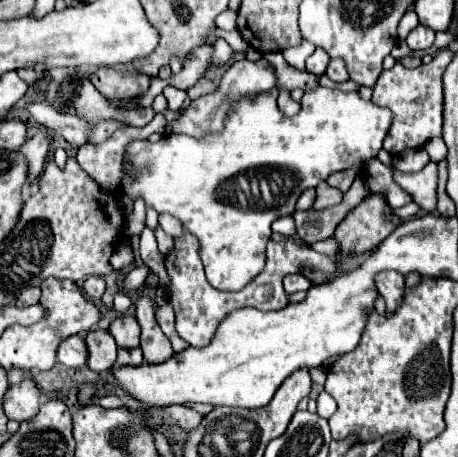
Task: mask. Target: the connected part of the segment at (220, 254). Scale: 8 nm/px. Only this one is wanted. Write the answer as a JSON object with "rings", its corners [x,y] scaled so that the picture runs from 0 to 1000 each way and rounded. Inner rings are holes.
{"rings":[[[692,190],[688,199],[670,199],[666,212],[657,217],[657,243],[644,256],[618,256],[614,243],[605,239],[605,195],[592,195],[583,204],[561,208],[557,217],[526,217],[513,230],[513,243],[500,247],[496,265],[491,265],[491,282],[474,295],[448,295],[443,304],[421,304],[413,295],[356,295],[343,313],[325,313],[325,309],[286,309],[273,326],[273,348],[277,348],[277,365],[269,365],[269,387],[260,400],[260,418],[269,427],[277,427],[286,440],[295,435],[312,435],[321,453],[334,453],[347,470],[352,466],[369,466],[378,475],[386,475],[400,497],[426,514],[434,523],[434,554],[439,554],[439,571],[452,589],[452,615],[478,632],[478,637],[526,637],[535,624],[544,624],[579,584],[579,540],[583,527],[592,519],[592,488],[618,470],[635,470],[644,462],[644,440],[657,427],[657,418],[666,409],[692,409],[701,396],[710,396],[727,374],[753,374],[762,365],[775,361],[797,361],[801,348],[823,344],[832,313],[849,287],[854,274],[854,243],[814,230],[810,221],[793,221],[784,212],[784,204],[749,204],[740,195],[718,195],[718,190]]]}

